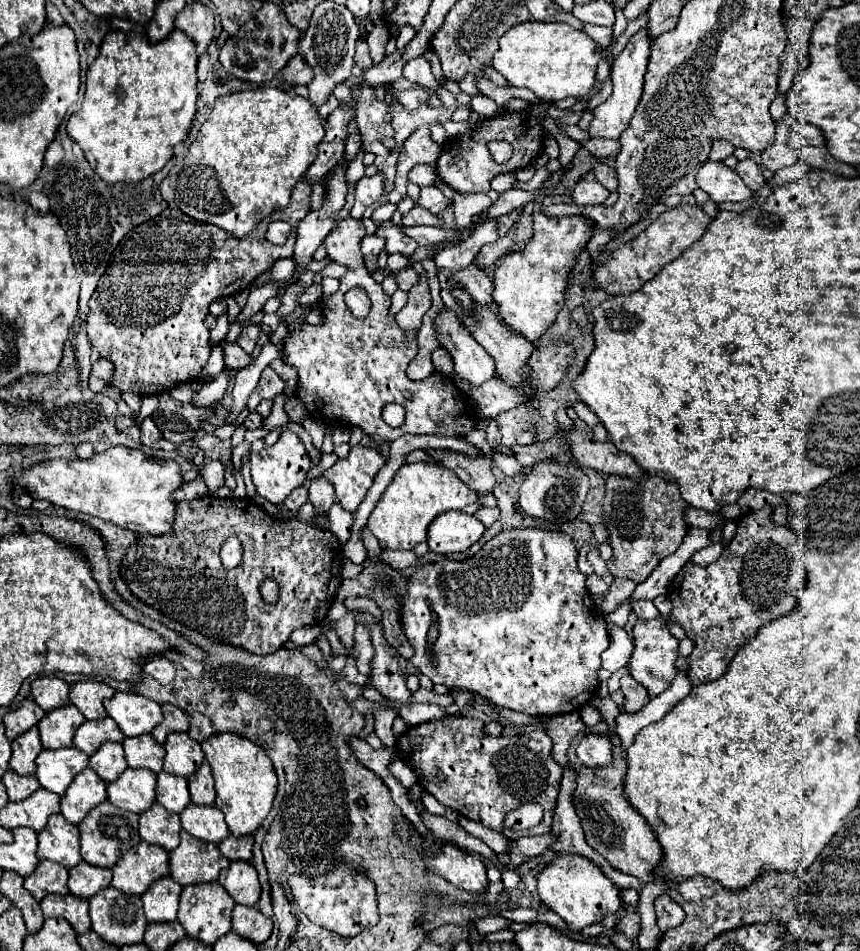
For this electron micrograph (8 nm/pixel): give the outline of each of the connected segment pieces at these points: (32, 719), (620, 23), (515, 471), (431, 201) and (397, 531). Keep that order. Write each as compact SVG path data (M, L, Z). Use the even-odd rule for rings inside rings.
M25 699L15 711L9 711L3 717L3 723L7 727L7 739L15 741L19 735L23 735L31 727L35 727L43 719L43 715L45 715L43 709L35 701Z
M614 7L615 9L615 23L613 25L613 34L611 38L611 43L607 48L607 53L611 54L613 49L613 44L615 40L624 32L627 27L628 19L625 17L623 10Z
M493 453L493 463L495 463L505 475L519 475L519 473L523 471L523 467L521 467L513 457L507 457L507 455Z
M429 185L429 187L421 187L419 205L437 215L437 213L441 213L445 207L449 207L451 201L449 201L435 185Z
M405 463L381 495L379 503L369 515L367 527L387 549L409 549L427 539L431 521L451 509L463 509L477 501L477 495L449 469L427 463Z

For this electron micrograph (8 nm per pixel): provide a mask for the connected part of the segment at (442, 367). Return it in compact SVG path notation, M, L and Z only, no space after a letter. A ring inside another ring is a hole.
M443 347L435 349L433 355L431 355L431 359L433 359L433 365L435 365L437 371L441 371L447 377L453 375L453 357L449 355L447 349L443 349Z

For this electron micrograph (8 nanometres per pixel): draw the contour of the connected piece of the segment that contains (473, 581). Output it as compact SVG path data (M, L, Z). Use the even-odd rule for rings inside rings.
M513 529L513 531L503 531L503 533L499 533L497 537L493 537L491 541L487 541L485 545L483 545L483 549L479 549L473 557L469 557L469 559L465 559L465 561L455 561L455 559L441 559L441 561L437 561L437 563L425 563L425 565L417 565L417 569L415 569L415 573L409 577L409 593L405 595L405 601L403 601L403 617L401 617L401 621L403 621L403 629L405 629L405 635L407 635L407 639L409 639L409 643L413 645L413 649L415 649L415 655L409 659L411 663L413 663L413 667L417 667L423 675L427 675L433 683L443 683L443 685L447 685L449 689L465 689L465 691L471 691L471 693L475 693L475 695L481 695L483 699L487 699L487 701L491 701L491 703L495 703L495 705L499 705L499 707L507 707L507 709L513 709L513 711L521 711L521 713L527 713L527 715L561 715L561 713L573 713L573 711L581 711L581 707L585 705L585 703L589 703L589 699L593 697L593 693L597 691L597 685L599 685L599 677L597 677L597 673L599 673L599 667L601 667L601 653L609 647L609 633L607 633L607 623L605 623L605 619L603 619L603 613L601 613L601 619L599 619L599 611L597 611L597 607L595 607L595 603L593 603L593 599L591 599L591 595L589 595L589 591L585 589L585 575L577 569L577 551L575 551L575 545L573 545L573 541L571 541L571 537L569 535L565 535L565 533L553 533L553 531L547 531L547 529ZM433 615L437 615L439 617L439 637L437 637L437 641L435 643L431 643L431 655L427 653L427 649L429 649L429 643L427 643L427 629L433 625Z

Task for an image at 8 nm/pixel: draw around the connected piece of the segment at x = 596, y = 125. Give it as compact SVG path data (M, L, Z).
M645 29L635 33L625 49L617 55L615 63L611 65L611 83L613 83L613 93L611 97L601 103L599 107L593 109L593 121L589 125L589 135L591 137L605 137L605 139L619 139L621 133L629 127L629 121L637 109L637 103L641 99L643 91L643 75L647 71L647 61L649 61L649 37L645 37Z

